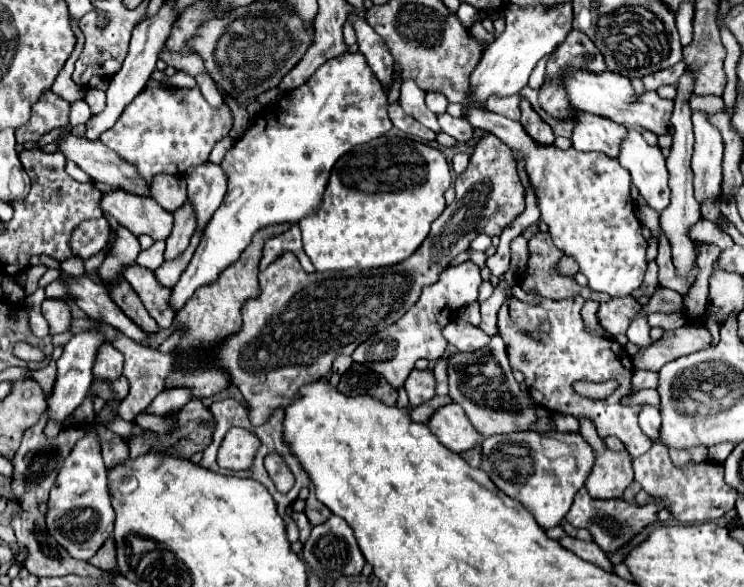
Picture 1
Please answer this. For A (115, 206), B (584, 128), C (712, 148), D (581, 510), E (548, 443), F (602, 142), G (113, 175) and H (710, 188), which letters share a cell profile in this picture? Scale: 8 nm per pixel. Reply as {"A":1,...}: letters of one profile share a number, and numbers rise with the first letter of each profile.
{"A":1,"B":2,"C":3,"D":4,"E":5,"F":2,"G":6,"H":3}

